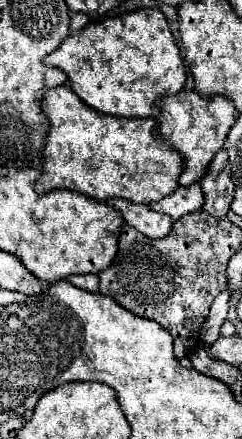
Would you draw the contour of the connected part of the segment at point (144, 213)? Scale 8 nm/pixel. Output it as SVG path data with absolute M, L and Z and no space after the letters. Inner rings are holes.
M108 199L108 205L122 213L122 219L150 239L160 239L170 233L172 219L164 213L152 211L148 205L138 205L128 199Z

